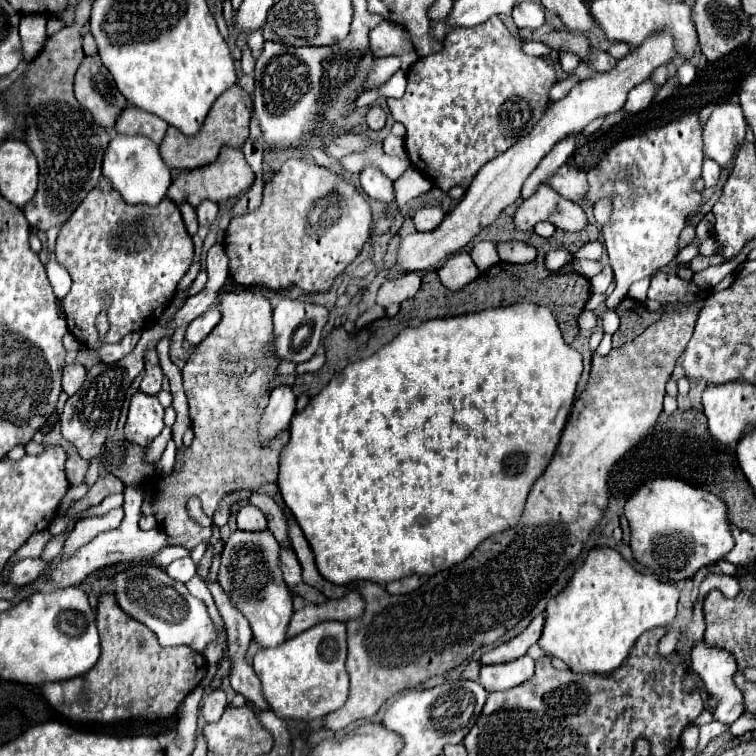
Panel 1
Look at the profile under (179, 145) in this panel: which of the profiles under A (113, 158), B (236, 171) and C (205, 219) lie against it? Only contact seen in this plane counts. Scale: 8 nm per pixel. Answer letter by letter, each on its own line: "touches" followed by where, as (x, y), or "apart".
A: touches (163, 158)
B: touches (215, 158)
C: apart

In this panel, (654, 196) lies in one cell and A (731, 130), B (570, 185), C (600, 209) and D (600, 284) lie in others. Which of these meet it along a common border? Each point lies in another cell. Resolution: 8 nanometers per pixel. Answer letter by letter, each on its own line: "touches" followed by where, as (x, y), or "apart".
A: touches (703, 142)
B: touches (587, 186)
C: touches (611, 209)
D: touches (613, 271)

